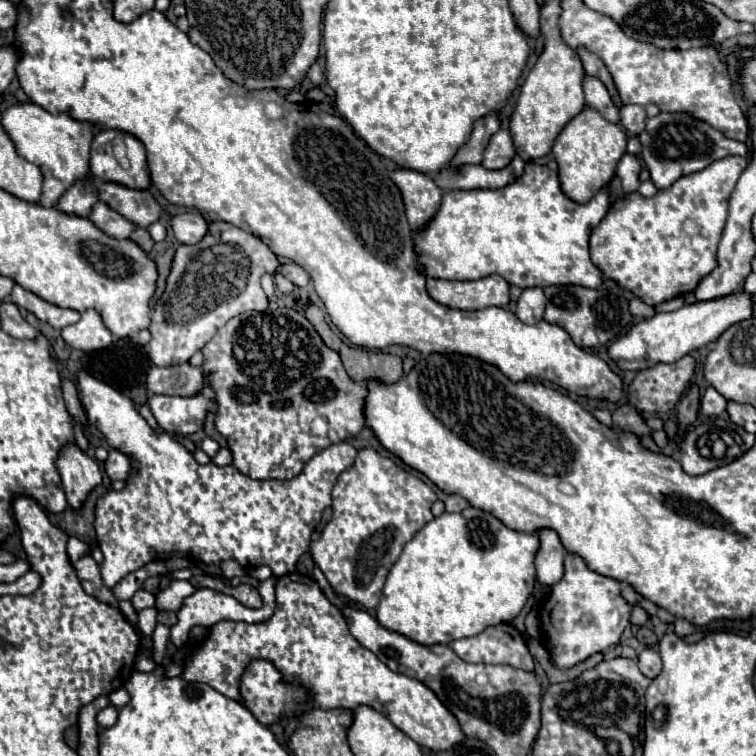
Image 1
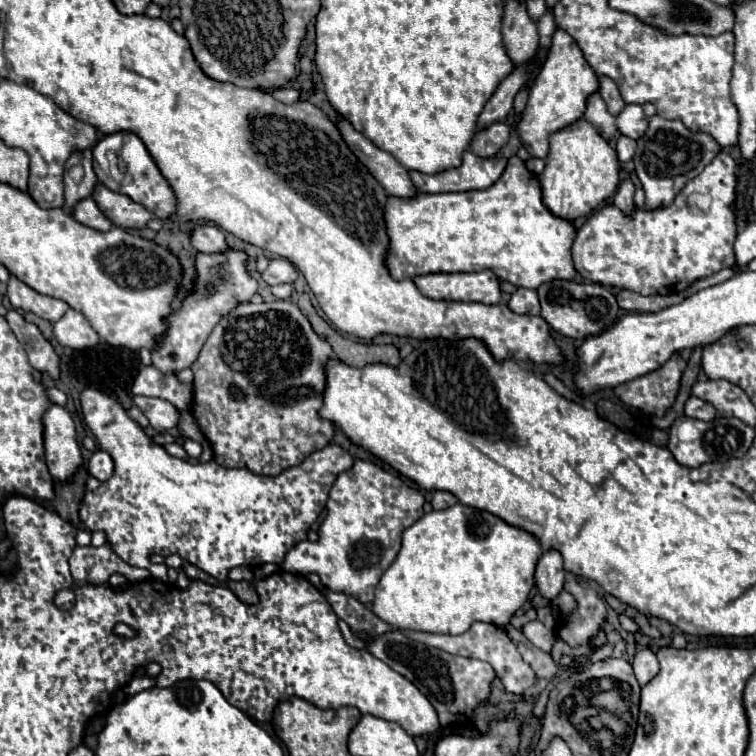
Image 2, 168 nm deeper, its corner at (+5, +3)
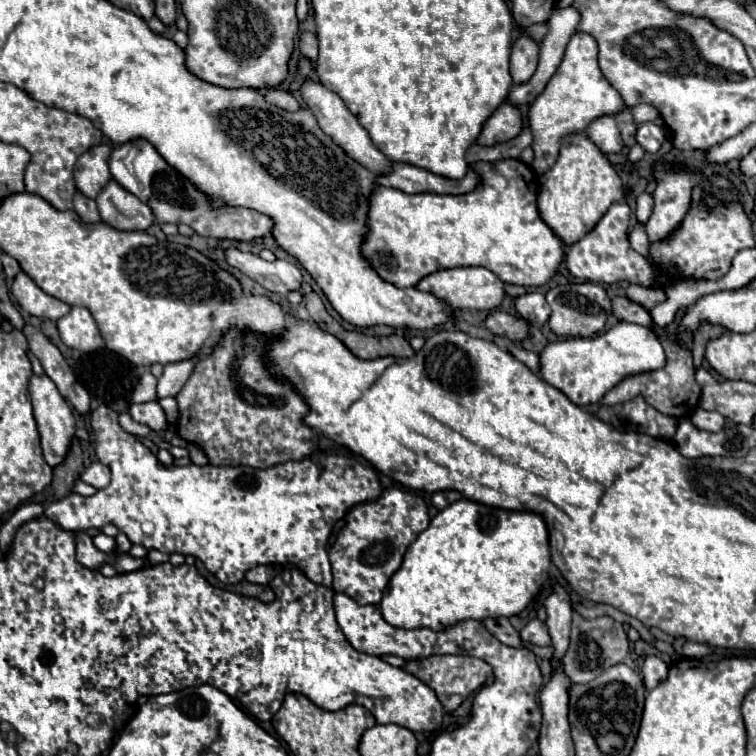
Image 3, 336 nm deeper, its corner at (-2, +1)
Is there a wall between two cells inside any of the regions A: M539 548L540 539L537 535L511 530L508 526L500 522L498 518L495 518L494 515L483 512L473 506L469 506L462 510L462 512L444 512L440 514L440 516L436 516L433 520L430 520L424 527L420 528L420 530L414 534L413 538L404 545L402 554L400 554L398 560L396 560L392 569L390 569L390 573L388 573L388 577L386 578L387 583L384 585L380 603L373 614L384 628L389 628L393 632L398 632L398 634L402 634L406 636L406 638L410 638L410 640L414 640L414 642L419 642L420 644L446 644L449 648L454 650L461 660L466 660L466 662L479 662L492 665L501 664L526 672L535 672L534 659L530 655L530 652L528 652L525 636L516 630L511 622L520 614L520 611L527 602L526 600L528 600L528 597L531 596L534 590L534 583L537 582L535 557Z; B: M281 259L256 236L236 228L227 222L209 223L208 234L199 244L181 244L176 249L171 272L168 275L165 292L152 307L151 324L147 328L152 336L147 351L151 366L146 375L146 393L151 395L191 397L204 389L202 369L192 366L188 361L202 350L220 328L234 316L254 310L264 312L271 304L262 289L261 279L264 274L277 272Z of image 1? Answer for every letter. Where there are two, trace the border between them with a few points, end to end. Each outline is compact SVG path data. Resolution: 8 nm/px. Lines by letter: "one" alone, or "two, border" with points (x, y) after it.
A: two, border (510, 623), (503, 622), (490, 625), (475, 635), (453, 639), (447, 645)
B: two, border (187, 362), (168, 366), (152, 365)

